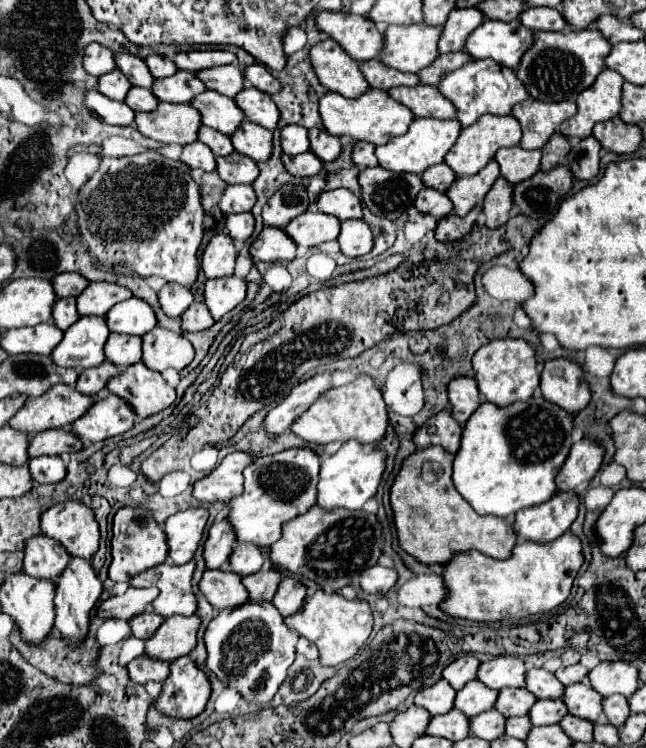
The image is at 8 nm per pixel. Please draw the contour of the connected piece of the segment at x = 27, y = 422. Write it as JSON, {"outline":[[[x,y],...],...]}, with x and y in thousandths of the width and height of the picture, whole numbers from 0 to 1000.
{"outline":[[[87,513],[87,519],[77,519],[68,529],[43,535],[12,567],[40,580],[99,572],[130,556],[146,537],[149,529],[124,527],[105,513]]]}

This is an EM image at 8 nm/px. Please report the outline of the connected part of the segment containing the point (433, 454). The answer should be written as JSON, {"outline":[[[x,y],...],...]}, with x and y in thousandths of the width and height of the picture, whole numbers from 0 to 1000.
{"outline":[[[675,596],[647,602],[622,618],[604,652],[604,676],[619,733],[663,757],[687,754],[703,738],[721,735],[743,735],[762,746],[786,746],[802,725],[793,717],[793,706],[786,706],[789,698],[768,690],[737,687],[734,679],[706,658],[697,636],[700,607]]]}

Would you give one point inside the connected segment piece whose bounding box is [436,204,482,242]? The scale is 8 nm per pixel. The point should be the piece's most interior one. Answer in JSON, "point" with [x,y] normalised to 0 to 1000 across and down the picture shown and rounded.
{"point":[698,305]}

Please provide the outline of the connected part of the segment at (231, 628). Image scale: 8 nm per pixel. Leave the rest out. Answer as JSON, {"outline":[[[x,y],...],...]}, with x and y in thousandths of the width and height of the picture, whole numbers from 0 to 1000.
{"outline":[[[421,805],[415,807],[375,807],[372,813],[347,816],[319,840],[316,848],[316,861],[319,861],[319,893],[334,901],[334,906],[353,917],[372,925],[372,930],[387,939],[387,941],[402,941],[402,944],[418,944],[421,933],[427,930],[433,914],[443,909],[443,898],[449,888],[455,885],[455,864],[461,856],[461,845],[452,845],[443,840],[440,826],[427,818]]]}

